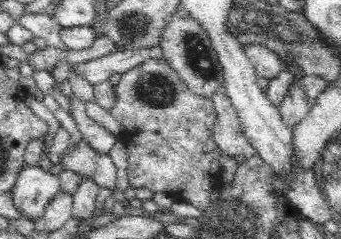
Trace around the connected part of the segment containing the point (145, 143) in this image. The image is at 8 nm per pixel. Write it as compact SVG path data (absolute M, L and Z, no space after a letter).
M154 58L122 74L113 91L114 105L108 112L124 127L120 139L126 148L130 186L149 189L153 195L158 192L172 195L176 200L187 201L202 212L214 205L210 196L220 181L221 150L211 137L211 129L218 121L213 99L192 93L188 84L166 62Z

